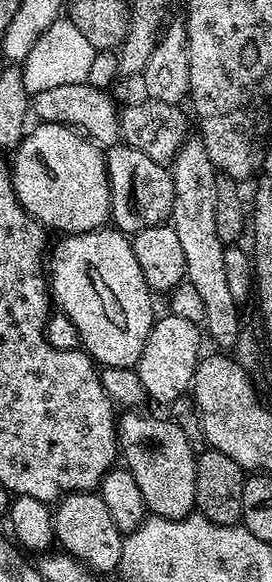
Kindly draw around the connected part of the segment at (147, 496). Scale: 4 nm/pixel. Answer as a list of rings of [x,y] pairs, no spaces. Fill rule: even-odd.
[[[125,410],[117,422],[117,446],[124,467],[134,476],[143,494],[146,509],[168,520],[182,520],[197,507],[195,474],[198,453],[193,451],[187,434],[172,418],[148,416],[145,410]]]

